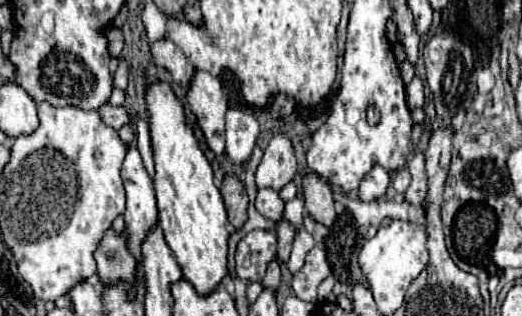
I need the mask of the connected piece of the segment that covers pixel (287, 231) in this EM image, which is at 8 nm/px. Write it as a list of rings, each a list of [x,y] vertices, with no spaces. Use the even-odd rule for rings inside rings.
[[[282,219],[278,223],[278,263],[288,263],[292,239],[294,239],[294,225]]]

